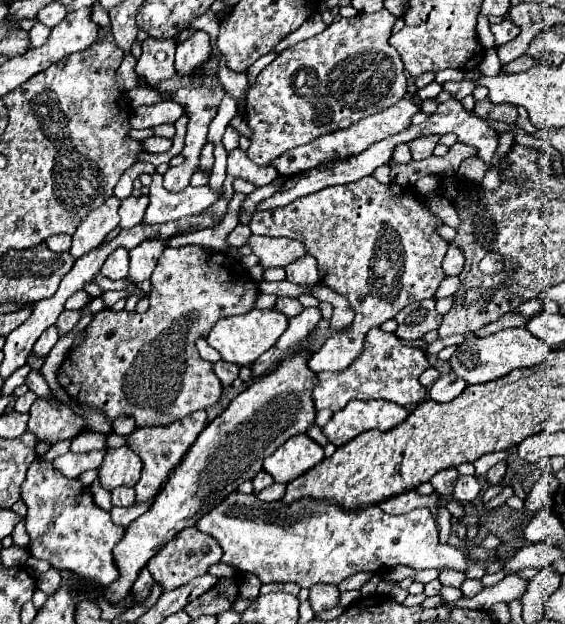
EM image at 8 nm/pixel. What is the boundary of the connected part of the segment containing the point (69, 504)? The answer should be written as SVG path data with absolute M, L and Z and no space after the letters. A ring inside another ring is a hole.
M38 457L26 471L26 481L20 487L20 495L28 507L24 521L26 521L26 531L30 535L28 549L30 549L32 557L46 559L56 569L68 569L96 587L106 587L118 579L112 549L124 537L124 529L120 525L112 523L108 511L96 507L96 503L92 499L92 491L80 479L64 477L58 469L54 469L54 465L50 461Z

